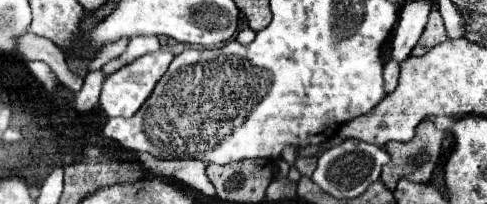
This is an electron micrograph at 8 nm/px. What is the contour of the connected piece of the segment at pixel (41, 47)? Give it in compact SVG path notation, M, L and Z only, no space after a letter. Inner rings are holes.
M27 32L25 36L21 36L21 40L18 40L17 51L25 61L43 60L45 64L49 64L55 76L59 78L61 86L73 92L81 90L83 78L75 76L70 71L65 63L65 54L51 40L39 38L33 32Z

